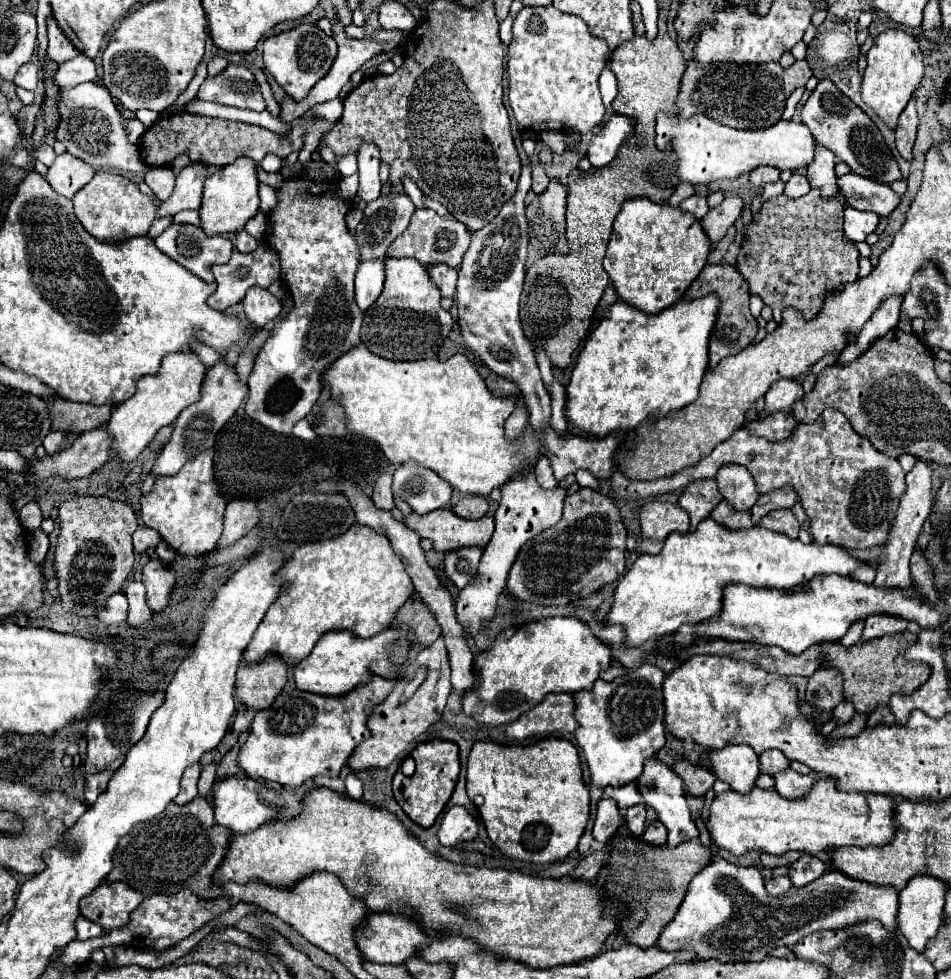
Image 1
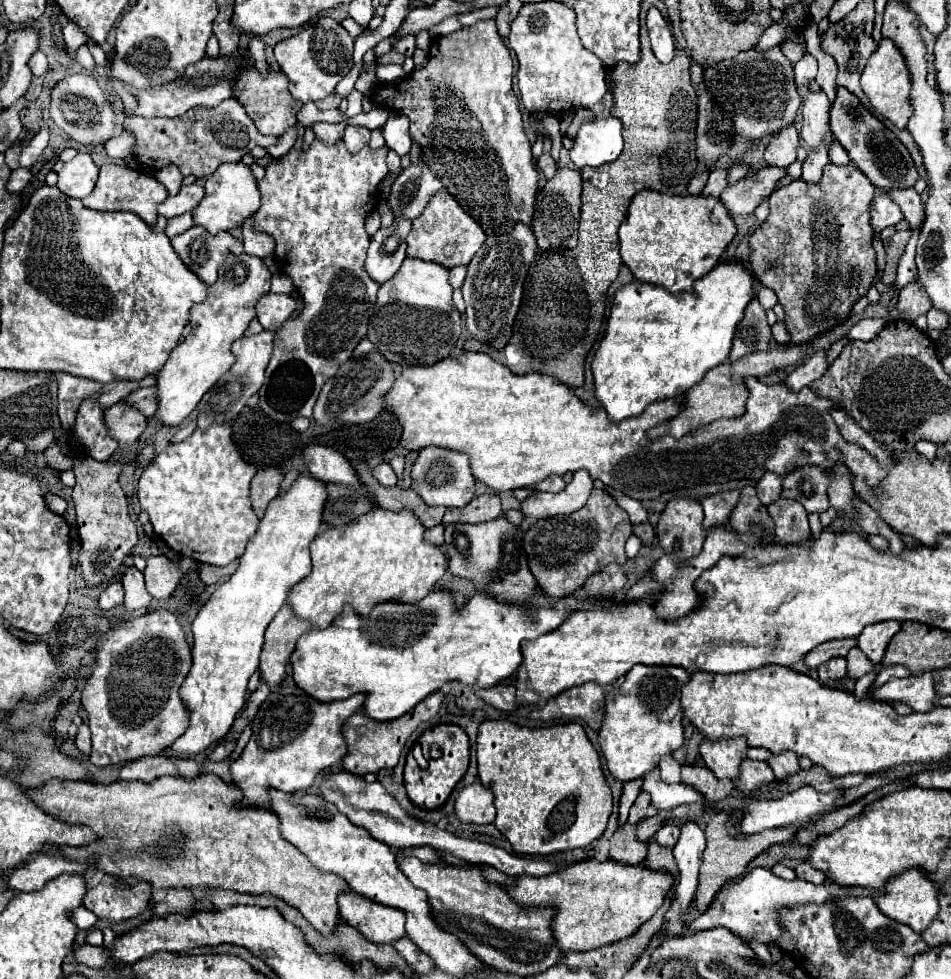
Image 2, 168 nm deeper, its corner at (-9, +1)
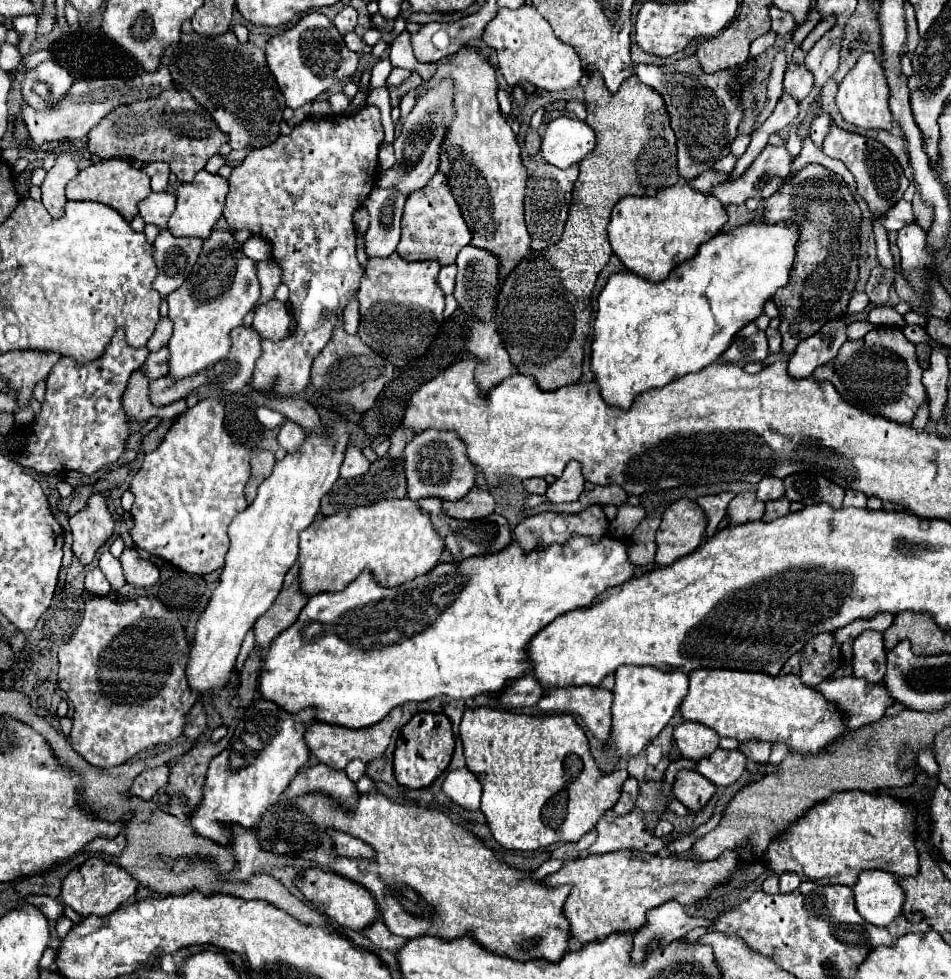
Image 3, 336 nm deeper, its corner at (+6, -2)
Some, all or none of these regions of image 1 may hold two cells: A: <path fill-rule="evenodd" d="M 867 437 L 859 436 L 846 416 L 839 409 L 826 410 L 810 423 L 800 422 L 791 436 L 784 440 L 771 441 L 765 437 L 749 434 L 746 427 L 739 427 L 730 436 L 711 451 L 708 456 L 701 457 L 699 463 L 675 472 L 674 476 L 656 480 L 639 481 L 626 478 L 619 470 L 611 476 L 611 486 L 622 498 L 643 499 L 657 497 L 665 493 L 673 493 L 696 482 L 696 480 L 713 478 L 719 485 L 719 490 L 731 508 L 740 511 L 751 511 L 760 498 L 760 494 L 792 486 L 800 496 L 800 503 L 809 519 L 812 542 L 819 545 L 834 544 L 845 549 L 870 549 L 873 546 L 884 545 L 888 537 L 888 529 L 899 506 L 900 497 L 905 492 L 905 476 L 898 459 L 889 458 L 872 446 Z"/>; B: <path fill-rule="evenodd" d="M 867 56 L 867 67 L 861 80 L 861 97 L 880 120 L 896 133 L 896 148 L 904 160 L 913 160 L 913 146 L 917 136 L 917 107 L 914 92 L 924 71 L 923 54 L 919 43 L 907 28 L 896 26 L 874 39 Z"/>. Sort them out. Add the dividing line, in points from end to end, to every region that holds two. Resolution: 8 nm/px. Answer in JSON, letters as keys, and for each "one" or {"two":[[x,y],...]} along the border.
{"A":{"two":[[716,478],[716,472],[724,464],[740,464],[752,475],[760,493]]},"B":{"two":[[914,95],[900,113],[894,129]]}}

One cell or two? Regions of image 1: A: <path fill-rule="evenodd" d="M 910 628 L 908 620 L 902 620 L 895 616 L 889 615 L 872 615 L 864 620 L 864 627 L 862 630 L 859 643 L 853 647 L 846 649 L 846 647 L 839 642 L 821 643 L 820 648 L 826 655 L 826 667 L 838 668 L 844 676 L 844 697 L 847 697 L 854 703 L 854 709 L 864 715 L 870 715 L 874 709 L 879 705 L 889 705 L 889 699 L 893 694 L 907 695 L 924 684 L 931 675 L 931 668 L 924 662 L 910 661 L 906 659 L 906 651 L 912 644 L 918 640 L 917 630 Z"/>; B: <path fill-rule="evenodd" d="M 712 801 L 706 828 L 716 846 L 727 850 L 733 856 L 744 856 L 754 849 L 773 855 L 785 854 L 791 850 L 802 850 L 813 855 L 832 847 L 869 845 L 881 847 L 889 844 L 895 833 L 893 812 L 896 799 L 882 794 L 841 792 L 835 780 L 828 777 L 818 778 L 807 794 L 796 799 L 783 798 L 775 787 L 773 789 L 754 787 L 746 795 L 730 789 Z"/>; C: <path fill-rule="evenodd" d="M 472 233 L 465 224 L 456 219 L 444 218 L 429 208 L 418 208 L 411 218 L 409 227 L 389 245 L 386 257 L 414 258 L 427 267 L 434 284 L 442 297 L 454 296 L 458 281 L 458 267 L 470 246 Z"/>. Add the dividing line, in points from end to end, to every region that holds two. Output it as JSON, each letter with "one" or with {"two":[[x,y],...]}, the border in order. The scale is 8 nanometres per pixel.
{"A":{"two":[[909,628],[867,641],[860,641]]},"B":"one","C":{"two":[[427,267],[436,263],[445,263],[457,269]]}}

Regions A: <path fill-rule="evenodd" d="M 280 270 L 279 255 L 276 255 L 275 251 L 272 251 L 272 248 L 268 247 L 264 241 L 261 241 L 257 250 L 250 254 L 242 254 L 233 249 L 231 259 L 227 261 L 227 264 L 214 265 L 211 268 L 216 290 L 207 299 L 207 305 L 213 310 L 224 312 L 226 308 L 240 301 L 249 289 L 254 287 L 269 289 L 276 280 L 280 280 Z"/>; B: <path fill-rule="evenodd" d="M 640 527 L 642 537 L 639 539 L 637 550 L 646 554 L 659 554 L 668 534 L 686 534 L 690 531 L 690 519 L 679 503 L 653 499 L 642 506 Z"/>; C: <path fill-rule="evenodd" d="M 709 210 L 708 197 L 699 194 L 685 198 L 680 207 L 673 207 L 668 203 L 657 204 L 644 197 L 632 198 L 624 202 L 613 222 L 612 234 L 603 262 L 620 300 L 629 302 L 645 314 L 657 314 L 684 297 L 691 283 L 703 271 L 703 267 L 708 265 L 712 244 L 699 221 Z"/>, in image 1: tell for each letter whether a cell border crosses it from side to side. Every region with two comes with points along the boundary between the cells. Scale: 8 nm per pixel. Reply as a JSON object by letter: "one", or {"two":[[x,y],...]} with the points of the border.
{"A":"one","B":"one","C":{"two":[[680,206],[682,209],[689,211],[698,222]]}}

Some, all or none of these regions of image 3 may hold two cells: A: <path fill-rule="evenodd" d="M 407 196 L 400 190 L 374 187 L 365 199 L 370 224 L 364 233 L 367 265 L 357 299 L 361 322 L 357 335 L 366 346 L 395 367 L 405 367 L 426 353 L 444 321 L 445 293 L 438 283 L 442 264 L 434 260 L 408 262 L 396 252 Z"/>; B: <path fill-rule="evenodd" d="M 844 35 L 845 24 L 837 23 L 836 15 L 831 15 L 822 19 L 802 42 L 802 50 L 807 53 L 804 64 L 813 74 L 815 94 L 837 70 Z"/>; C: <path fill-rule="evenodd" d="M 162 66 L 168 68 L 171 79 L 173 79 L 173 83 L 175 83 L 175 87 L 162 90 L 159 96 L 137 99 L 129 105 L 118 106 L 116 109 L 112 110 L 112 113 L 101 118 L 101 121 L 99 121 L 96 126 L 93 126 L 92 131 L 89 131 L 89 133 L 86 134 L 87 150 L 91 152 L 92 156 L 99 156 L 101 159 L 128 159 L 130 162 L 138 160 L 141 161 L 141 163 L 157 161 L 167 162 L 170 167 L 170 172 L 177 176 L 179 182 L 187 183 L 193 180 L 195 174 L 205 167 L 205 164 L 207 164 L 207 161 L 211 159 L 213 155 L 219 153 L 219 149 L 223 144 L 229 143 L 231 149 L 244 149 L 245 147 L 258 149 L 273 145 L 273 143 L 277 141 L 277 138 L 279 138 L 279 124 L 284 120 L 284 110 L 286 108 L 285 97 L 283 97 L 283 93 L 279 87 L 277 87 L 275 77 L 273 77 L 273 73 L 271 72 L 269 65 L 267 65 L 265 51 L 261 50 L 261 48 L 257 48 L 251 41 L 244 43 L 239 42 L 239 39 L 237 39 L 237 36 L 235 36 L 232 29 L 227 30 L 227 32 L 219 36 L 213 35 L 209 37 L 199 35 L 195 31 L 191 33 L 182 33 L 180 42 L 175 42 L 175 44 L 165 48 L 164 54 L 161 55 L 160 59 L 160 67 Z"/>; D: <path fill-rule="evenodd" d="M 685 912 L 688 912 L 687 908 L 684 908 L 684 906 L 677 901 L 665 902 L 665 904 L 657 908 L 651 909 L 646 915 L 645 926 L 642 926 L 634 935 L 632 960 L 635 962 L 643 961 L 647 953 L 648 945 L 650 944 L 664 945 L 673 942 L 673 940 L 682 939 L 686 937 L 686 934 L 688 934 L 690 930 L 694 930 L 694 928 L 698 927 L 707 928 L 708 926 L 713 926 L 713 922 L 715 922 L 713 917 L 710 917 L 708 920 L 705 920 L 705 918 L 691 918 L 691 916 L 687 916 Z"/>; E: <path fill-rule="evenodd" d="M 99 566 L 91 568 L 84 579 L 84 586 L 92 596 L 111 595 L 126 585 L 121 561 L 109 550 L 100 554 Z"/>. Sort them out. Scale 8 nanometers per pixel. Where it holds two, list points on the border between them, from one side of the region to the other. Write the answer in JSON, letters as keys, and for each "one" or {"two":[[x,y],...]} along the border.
{"A":{"two":[[395,252],[393,251],[385,257],[375,256],[368,258]]},"B":{"two":[[837,23],[828,29],[807,53]]},"C":{"two":[[175,87],[185,89],[208,111],[216,126],[226,136],[228,142]]},"D":"one","E":{"two":[[98,566],[106,579],[112,591]]}}

